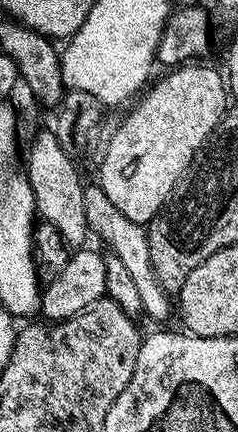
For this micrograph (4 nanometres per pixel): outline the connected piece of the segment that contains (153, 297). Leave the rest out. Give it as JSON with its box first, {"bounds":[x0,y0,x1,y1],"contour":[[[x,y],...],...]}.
{"bounds":[83,183,173,321],"contour":[[[97,183],[88,184],[84,188],[83,194],[85,195],[85,219],[88,230],[94,236],[96,233],[108,245],[109,253],[121,259],[126,270],[130,272],[138,294],[141,295],[143,313],[146,316],[151,316],[155,321],[165,320],[170,313],[173,313],[173,297],[172,294],[165,291],[165,287],[161,287],[161,283],[151,266],[147,226],[133,223],[133,219],[121,215],[121,211],[117,211],[117,206],[109,200],[109,195],[105,195],[105,191]]]}

